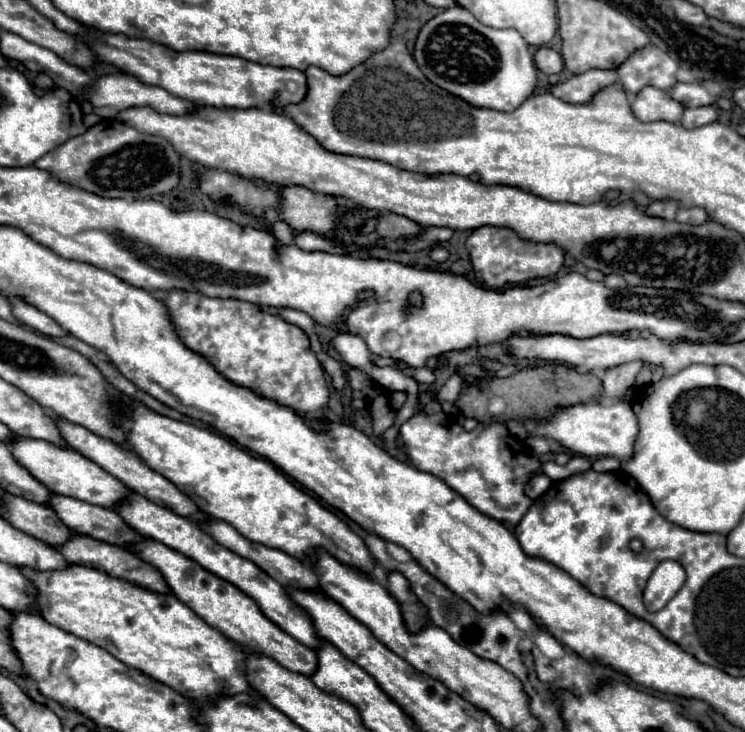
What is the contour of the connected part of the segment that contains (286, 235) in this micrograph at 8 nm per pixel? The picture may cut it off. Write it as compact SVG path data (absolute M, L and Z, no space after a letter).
M276 222L274 228L272 228L272 234L276 238L276 246L286 246L286 244L294 242L294 232L284 222Z

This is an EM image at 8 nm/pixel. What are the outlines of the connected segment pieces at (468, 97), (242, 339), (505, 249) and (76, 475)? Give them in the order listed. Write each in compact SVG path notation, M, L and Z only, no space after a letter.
M462 6L446 8L424 24L416 40L414 58L430 82L476 108L512 112L538 84L526 40L516 30L498 30L478 22Z
M170 290L164 304L186 346L206 356L230 382L298 410L310 424L320 428L318 422L324 418L322 408L328 404L328 386L302 328L260 312L256 304L234 298L208 298L198 292Z
M480 226L476 228L468 240L466 250L470 254L470 262L474 274L486 288L498 290L506 284L522 284L534 278L548 278L554 276L564 264L564 252L556 244L538 244L530 240L522 240L512 228L494 228L494 226Z
M14 438L12 450L14 450L14 458L22 466L26 466L30 470L30 474L34 478L38 478L42 484L46 484L54 494L84 500L88 504L98 504L102 508L118 508L120 502L132 494L132 490L126 488L118 478L110 476L96 462L84 458L80 452L76 452L72 448L60 448L60 446L54 446L44 440Z

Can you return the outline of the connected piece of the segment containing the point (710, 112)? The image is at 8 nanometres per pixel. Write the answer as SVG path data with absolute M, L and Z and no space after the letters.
M702 106L702 108L686 108L680 124L684 128L698 128L698 126L706 126L716 120L718 120L718 108L716 106Z

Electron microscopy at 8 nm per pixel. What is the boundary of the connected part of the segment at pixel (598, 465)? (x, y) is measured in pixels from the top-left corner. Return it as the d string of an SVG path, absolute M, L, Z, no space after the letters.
M604 457L594 461L592 469L597 472L616 471L620 469L620 462L613 457Z

